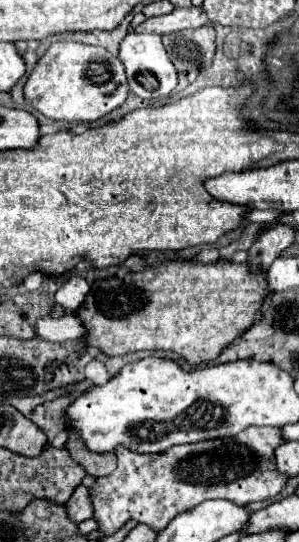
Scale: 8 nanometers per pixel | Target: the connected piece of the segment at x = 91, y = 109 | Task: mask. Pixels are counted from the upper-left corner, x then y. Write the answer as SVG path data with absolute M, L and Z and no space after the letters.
M77 42L51 44L45 50L45 54L37 60L37 66L33 68L33 72L29 74L23 86L25 100L35 110L39 110L43 116L51 120L63 120L63 122L97 122L111 110L119 108L125 102L127 92L129 92L129 86L127 86L123 62L101 46L89 46L89 44L77 44Z

